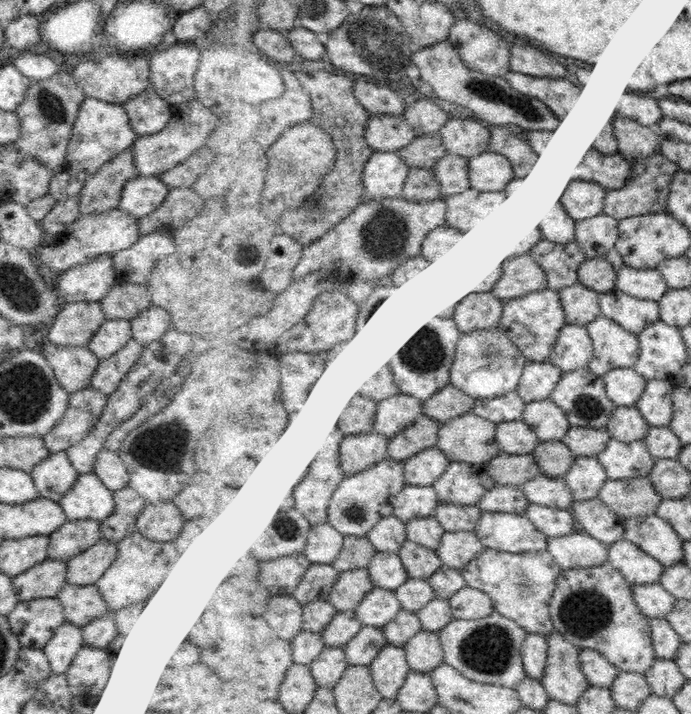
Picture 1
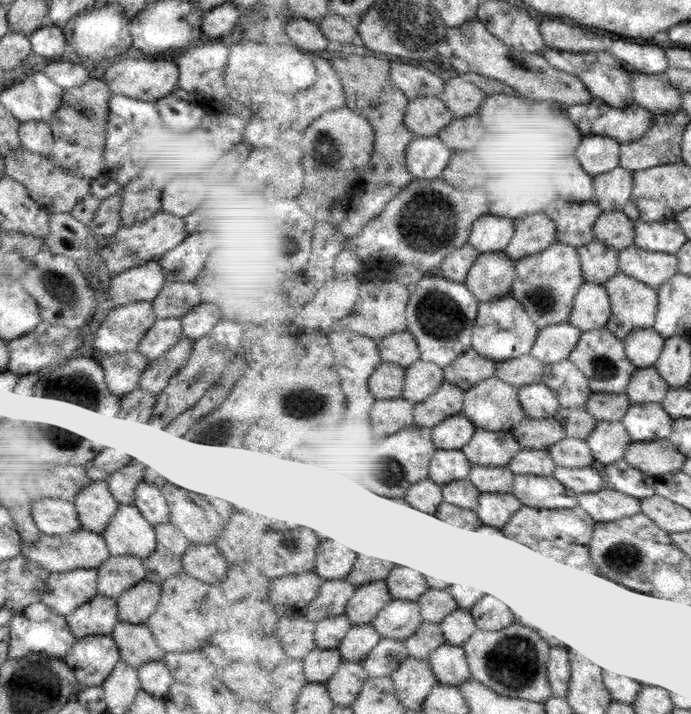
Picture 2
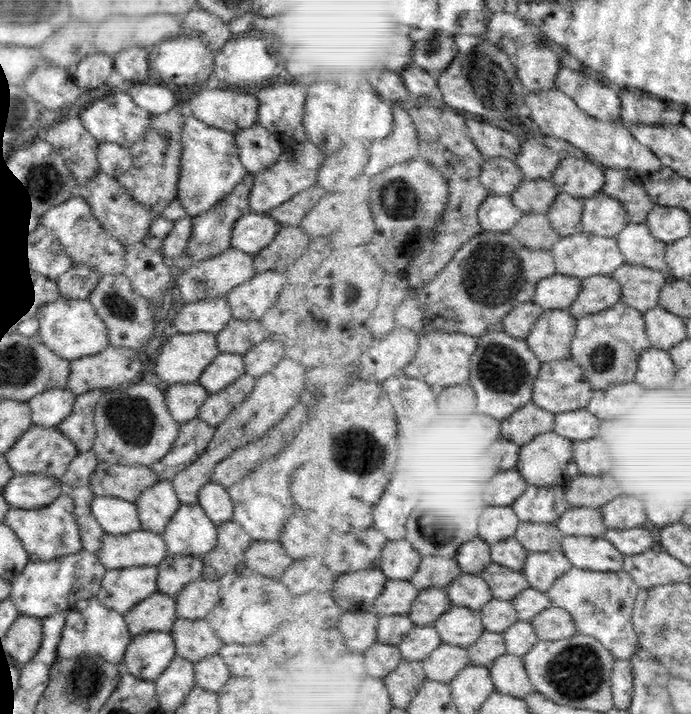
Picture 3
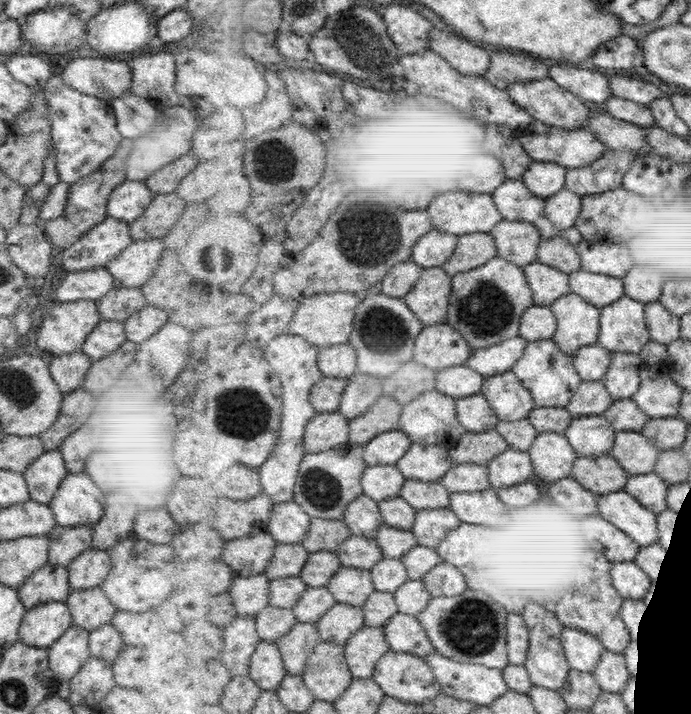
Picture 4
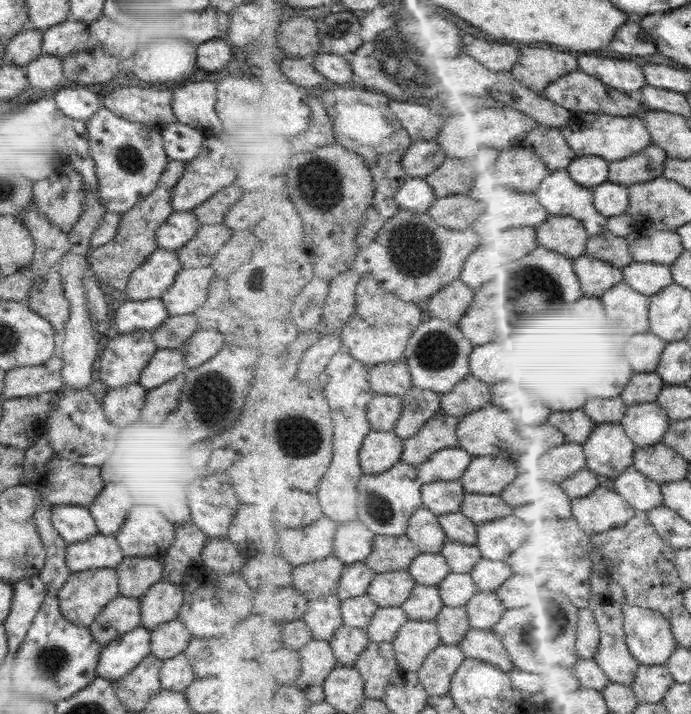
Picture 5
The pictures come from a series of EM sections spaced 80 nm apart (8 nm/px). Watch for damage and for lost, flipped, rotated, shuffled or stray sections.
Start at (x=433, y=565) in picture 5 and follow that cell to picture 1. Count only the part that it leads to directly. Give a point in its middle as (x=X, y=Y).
(x=388, y=572)

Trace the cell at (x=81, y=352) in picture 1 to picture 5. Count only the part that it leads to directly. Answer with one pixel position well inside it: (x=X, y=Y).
(x=122, y=407)

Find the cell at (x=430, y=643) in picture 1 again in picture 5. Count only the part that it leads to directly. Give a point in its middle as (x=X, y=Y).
(x=482, y=645)

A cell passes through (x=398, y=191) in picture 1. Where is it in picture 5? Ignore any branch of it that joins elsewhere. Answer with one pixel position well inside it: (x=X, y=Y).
(x=417, y=196)

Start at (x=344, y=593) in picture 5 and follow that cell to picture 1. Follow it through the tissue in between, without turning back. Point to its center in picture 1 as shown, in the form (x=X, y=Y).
(x=319, y=583)

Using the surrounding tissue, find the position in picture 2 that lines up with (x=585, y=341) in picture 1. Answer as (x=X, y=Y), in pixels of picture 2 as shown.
(x=602, y=298)

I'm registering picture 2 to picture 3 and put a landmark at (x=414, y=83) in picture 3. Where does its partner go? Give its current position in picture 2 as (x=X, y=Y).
(x=334, y=34)

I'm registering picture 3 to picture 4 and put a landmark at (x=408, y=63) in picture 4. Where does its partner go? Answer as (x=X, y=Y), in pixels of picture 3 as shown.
(x=535, y=105)

